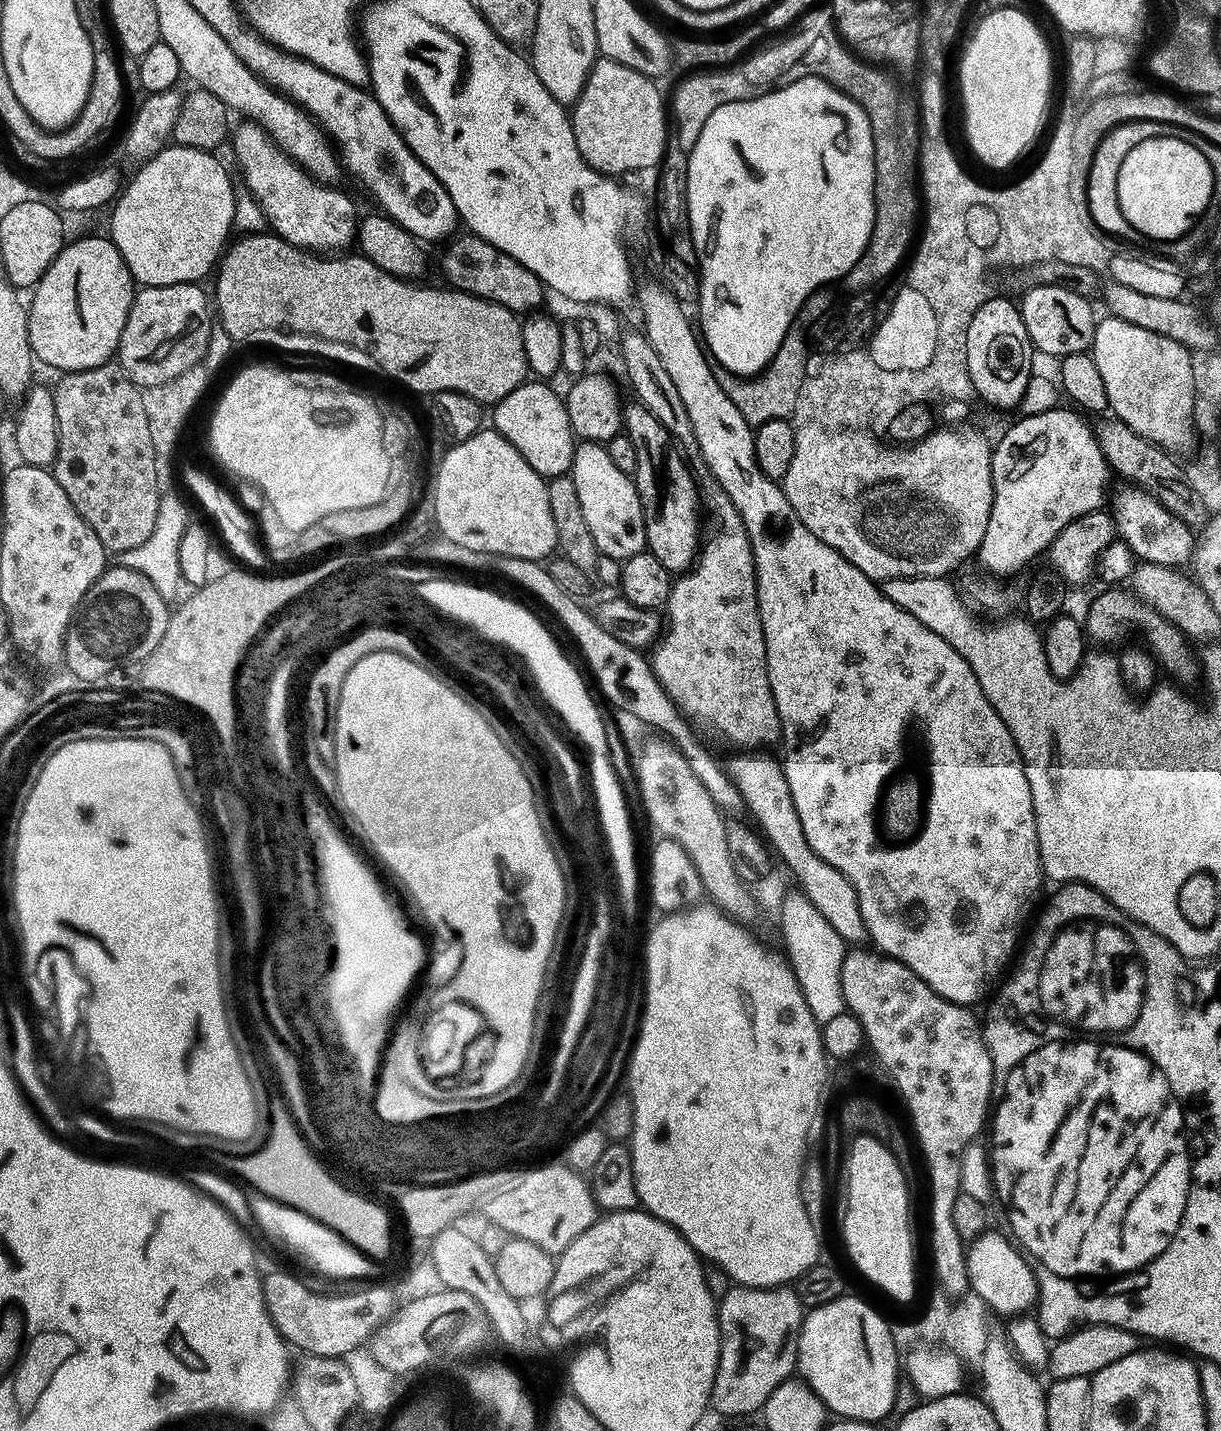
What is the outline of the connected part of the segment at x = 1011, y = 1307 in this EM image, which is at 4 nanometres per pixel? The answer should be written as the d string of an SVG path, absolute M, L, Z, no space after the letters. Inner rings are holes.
M985 1230L967 1245L968 1287L978 1298L985 1299L993 1313L1001 1312L1007 1318L1012 1318L1027 1313L1035 1305L1038 1293L1033 1265L1022 1255L1021 1249L1005 1236L1000 1232Z

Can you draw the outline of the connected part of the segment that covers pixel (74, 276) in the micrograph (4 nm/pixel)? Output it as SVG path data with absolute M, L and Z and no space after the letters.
M84 234L65 243L54 262L42 274L31 293L32 304L27 305L28 333L32 355L37 361L57 368L57 373L81 372L109 363L117 355L122 330L130 314L134 295L134 281L122 254L107 235Z

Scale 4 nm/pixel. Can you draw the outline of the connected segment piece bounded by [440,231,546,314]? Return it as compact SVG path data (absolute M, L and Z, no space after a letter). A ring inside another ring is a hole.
M465 231L464 236L456 234L443 245L444 253L440 256L440 272L447 283L457 292L469 292L483 300L506 306L506 310L517 314L528 314L544 300L546 289L541 280L536 277L522 262L510 258L498 246L490 246L486 238Z

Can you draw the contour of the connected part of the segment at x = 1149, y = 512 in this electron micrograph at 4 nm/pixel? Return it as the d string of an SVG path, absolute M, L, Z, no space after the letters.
M1124 486L1113 500L1110 515L1115 535L1131 549L1133 557L1143 563L1183 567L1195 553L1193 529L1161 506L1157 500L1135 486Z

